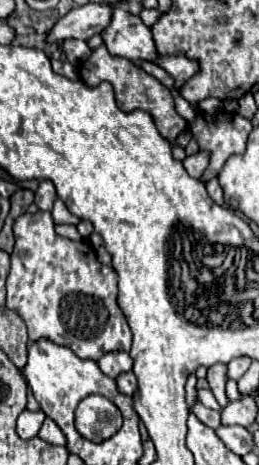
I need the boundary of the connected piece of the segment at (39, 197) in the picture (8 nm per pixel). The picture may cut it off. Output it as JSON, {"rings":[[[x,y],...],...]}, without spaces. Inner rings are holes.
{"rings":[[[42,181],[38,191],[36,191],[36,205],[42,209],[42,211],[50,211],[52,205],[54,205],[54,185],[50,181]]]}

